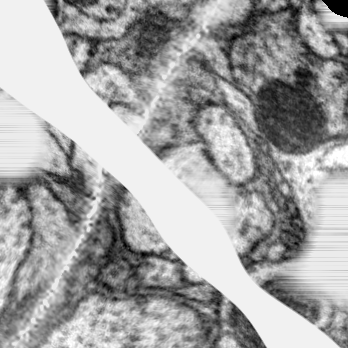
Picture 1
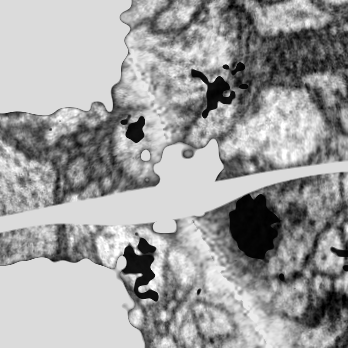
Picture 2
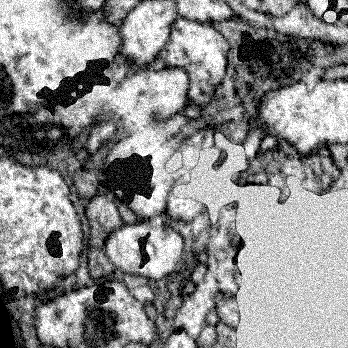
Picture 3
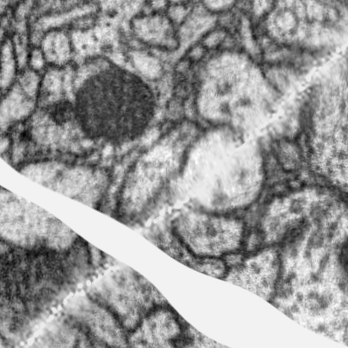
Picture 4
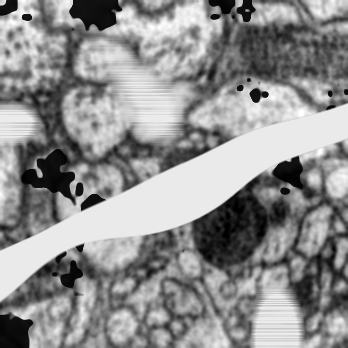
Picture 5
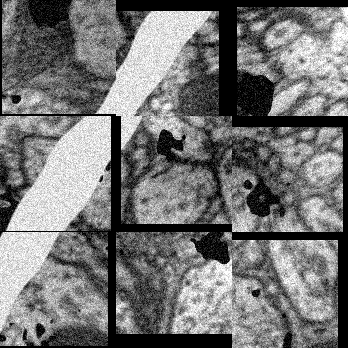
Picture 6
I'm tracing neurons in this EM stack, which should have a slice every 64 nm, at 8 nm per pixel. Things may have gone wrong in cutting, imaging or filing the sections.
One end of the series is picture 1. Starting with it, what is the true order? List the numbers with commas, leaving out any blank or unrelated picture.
1, 3, 6, 4, 5, 2

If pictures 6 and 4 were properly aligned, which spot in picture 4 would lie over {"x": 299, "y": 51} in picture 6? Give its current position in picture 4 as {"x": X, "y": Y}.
{"x": 77, "y": 32}

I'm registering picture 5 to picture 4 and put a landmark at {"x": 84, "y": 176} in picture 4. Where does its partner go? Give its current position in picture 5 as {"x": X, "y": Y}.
{"x": 223, "y": 124}

